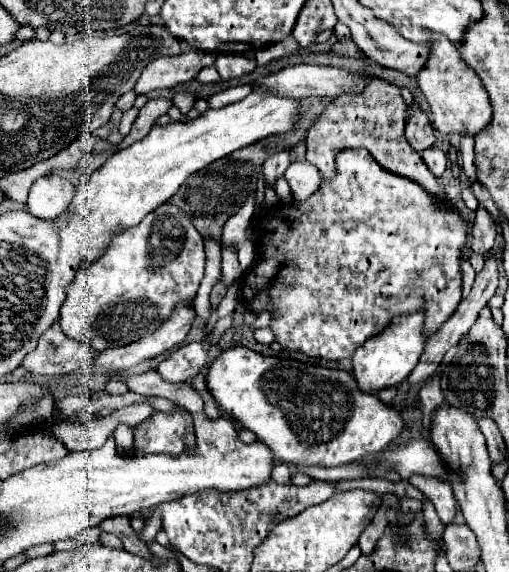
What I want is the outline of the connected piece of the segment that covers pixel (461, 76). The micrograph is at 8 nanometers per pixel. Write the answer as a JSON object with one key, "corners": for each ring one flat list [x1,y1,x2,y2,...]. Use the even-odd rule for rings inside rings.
{"corners":[[445,35,433,37,429,47,431,47,431,57,429,57,425,69,417,75,417,79,419,79,419,87,421,87,423,95,427,97,427,103,431,105,435,129,443,135,457,133,457,135,475,137,491,123,491,113,493,113,489,95,487,95,481,79,477,77,475,69,471,69,463,61,459,47,455,43,451,43]]}

